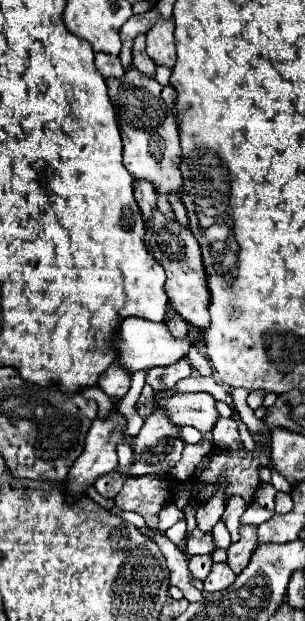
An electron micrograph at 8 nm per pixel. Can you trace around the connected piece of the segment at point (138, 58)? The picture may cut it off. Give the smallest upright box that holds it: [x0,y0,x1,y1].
[132,35,156,77]

